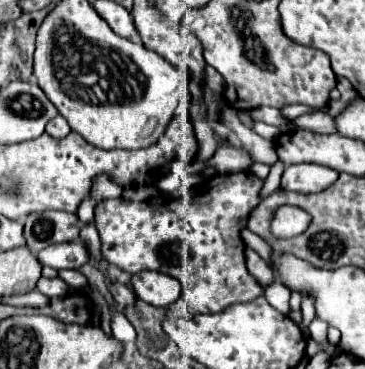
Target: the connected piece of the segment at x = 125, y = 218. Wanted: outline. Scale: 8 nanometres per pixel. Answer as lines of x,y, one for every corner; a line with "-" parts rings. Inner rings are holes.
240,171
214,175
208,181
206,193
198,193
202,201
160,195
148,201
124,201
120,197
96,205
94,221
106,261
128,273
156,269
182,283
182,305
174,305
174,313
168,313
166,319
220,313
228,305
248,303
264,293
246,267
244,241
240,237
242,219
260,203
264,179
252,171

